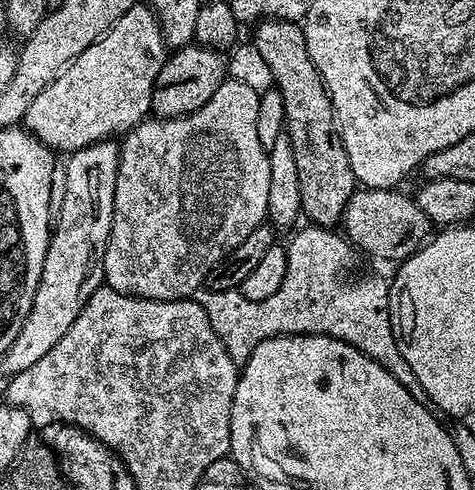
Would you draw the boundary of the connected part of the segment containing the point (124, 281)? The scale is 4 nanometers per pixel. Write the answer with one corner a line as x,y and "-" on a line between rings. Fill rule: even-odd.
228,78
205,106
189,115
147,118
122,137
113,226
105,246
106,287
146,300
194,297
215,267
267,220
269,158
257,138
259,97
253,86

